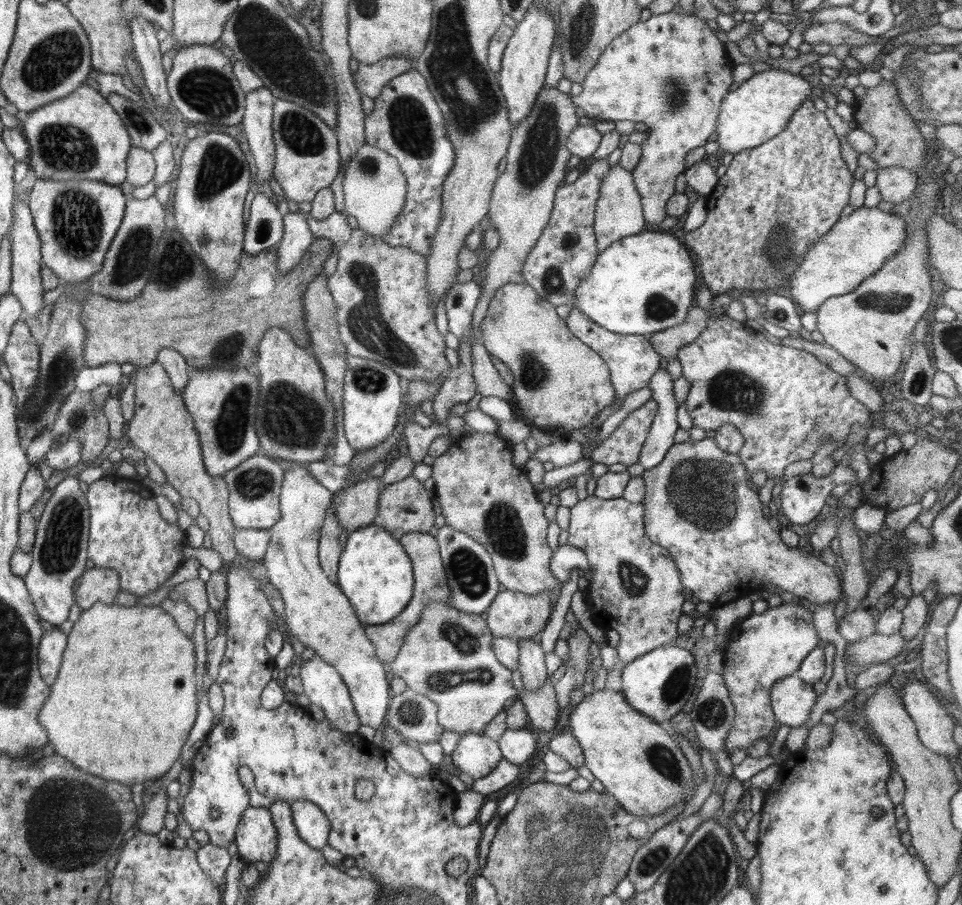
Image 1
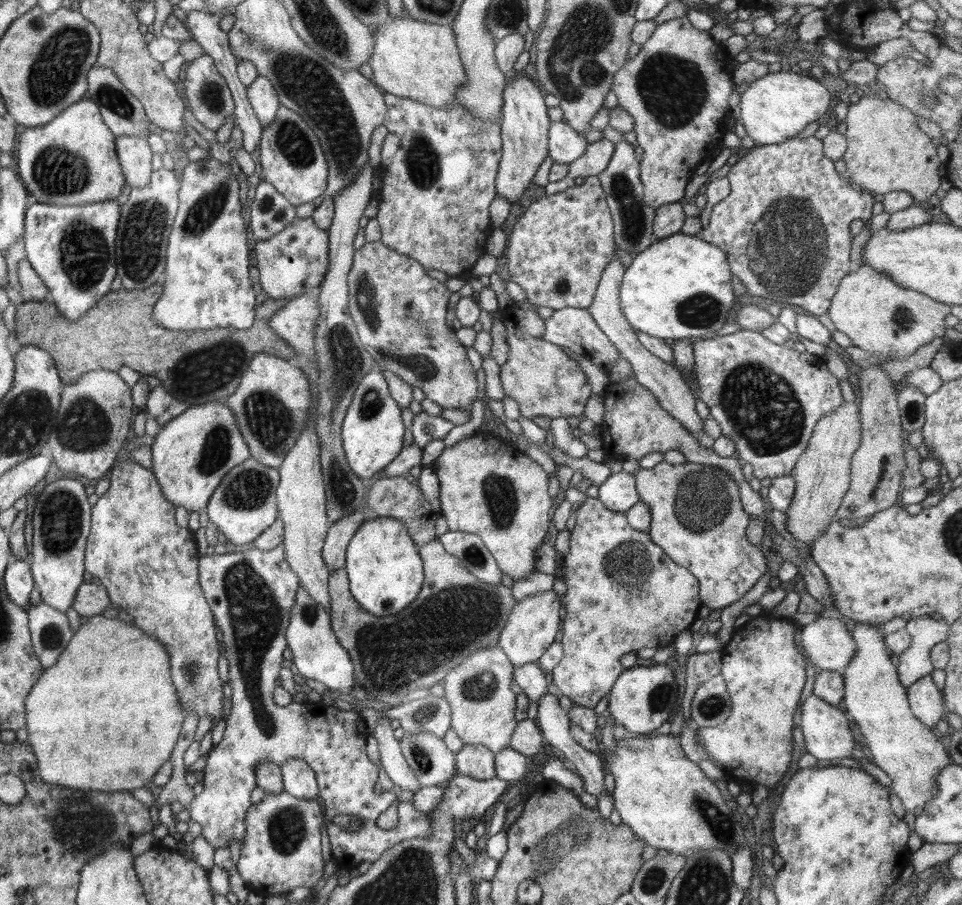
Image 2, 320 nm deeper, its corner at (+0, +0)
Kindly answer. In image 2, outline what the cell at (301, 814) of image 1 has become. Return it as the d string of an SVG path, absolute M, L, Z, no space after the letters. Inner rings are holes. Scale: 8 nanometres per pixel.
M299 758L285 760L280 766L284 791L302 799L316 799L319 785L315 772L307 762Z

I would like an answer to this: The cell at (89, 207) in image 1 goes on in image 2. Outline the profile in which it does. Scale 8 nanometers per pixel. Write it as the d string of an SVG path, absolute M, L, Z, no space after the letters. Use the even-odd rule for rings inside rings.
M116 200L79 204L78 206L62 206L58 204L42 204L35 202L25 212L24 246L25 259L38 273L46 288L52 294L56 308L68 320L82 318L107 292L117 276L115 259L115 239L119 223L121 206Z

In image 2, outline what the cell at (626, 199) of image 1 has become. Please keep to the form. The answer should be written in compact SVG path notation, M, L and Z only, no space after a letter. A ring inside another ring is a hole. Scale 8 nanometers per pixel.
M616 248L616 251L614 251L615 258L613 258L604 269L592 304L587 308L587 311L598 325L598 328L603 330L603 333L609 338L609 341L615 344L621 357L630 362L636 382L648 389L656 397L661 407L666 410L668 414L676 418L676 420L679 420L687 430L692 433L692 436L697 438L697 441L704 448L711 449L715 440L704 433L703 419L696 413L695 409L696 395L689 388L688 384L684 382L680 370L678 370L674 364L664 362L661 358L652 354L652 352L639 341L635 333L636 330L627 322L627 318L622 312L619 292L623 274L625 273L625 267L622 265L620 257L616 255L618 250L620 249Z

